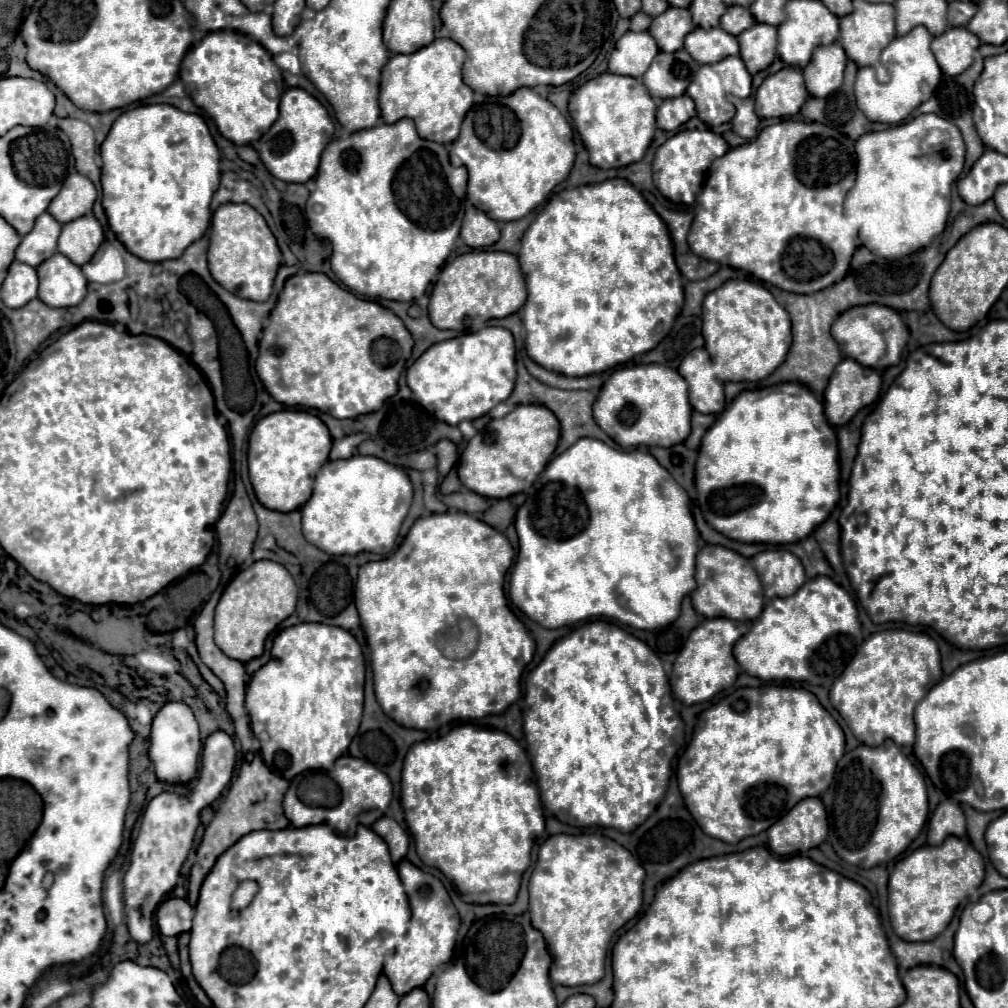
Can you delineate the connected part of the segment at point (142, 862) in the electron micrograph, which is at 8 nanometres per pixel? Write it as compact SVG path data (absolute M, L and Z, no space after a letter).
M218 730L210 734L202 748L202 762L196 776L196 782L184 792L162 792L156 798L150 800L146 806L140 832L136 836L134 848L132 848L132 860L130 868L124 876L124 906L126 906L126 920L130 936L144 944L152 940L152 924L154 924L154 910L164 898L166 892L170 892L176 882L180 868L184 860L188 858L188 852L194 844L196 830L200 826L200 812L202 808L210 806L222 790L228 786L236 762L236 748L232 738Z

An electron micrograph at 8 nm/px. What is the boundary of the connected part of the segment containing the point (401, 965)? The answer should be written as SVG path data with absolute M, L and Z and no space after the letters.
M402 860L398 864L398 874L406 888L406 894L410 900L410 910L412 910L412 918L410 918L408 934L406 934L408 950L400 950L394 956L388 956L384 960L384 974L390 980L394 992L398 996L404 996L406 992L410 992L414 988L422 988L426 984L426 980L442 964L446 964L452 958L456 932L460 926L460 916L458 916L446 888L442 886L442 882L436 876L422 872L408 860Z

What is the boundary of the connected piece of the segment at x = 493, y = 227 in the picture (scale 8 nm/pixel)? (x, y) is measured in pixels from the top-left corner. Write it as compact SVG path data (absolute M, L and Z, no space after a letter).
M468 208L464 214L460 238L470 248L488 248L500 238L500 228L498 222L488 218L482 210Z

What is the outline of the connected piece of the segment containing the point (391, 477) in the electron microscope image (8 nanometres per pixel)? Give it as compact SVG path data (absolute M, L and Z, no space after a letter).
M374 456L326 462L316 476L312 498L302 506L304 538L326 554L388 554L412 502L412 484L402 468Z

